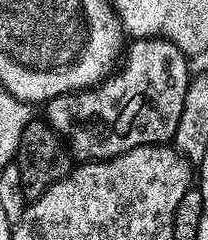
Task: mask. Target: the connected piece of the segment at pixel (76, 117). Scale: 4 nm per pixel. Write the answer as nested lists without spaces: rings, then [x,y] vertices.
[[[141,37],[133,40],[127,46],[122,68],[118,72],[91,89],[82,89],[78,93],[63,93],[50,99],[43,106],[43,120],[63,139],[68,152],[80,163],[108,161],[134,147],[171,142],[181,118],[182,103],[185,102],[190,78],[188,65],[189,58],[185,57],[182,51],[178,51],[174,43],[164,41],[161,37]]]

